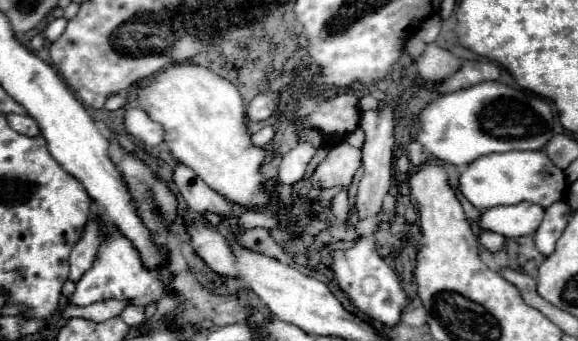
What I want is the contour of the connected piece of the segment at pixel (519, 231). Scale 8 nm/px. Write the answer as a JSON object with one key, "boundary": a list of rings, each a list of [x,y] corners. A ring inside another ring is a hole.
{"boundary":[[[523,201],[509,207],[491,207],[481,213],[481,231],[497,231],[503,237],[523,237],[533,233],[543,219],[543,207]]]}

